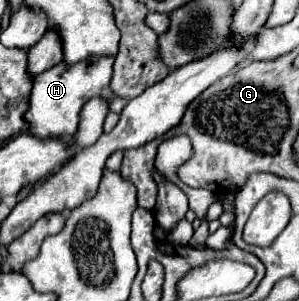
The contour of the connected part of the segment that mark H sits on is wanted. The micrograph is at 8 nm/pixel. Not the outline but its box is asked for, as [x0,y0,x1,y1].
[26,56,114,140]

